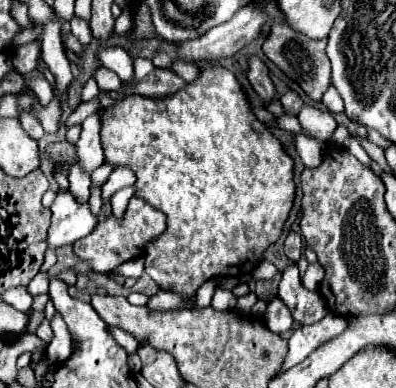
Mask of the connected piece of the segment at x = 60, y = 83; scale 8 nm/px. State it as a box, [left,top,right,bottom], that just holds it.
[42,21,72,97]

